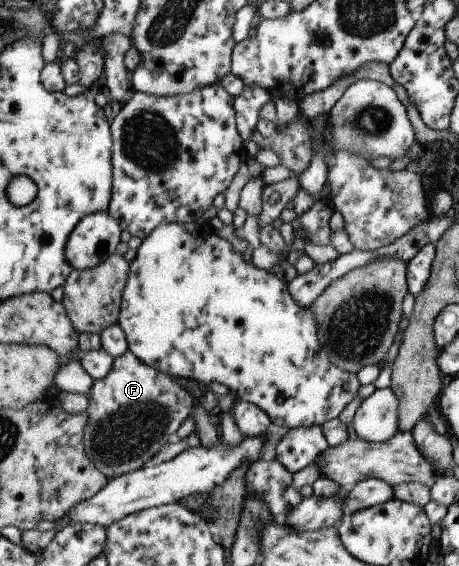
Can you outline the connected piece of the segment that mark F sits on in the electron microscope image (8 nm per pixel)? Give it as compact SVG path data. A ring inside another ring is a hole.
M127 350L125 355L114 358L110 372L95 381L90 394L88 410L89 419L84 433L84 444L88 456L109 479L118 478L143 468L159 451L169 444L171 435L177 434L179 428L195 410L193 397L185 387L181 387L173 376L157 371L139 359L135 352Z

